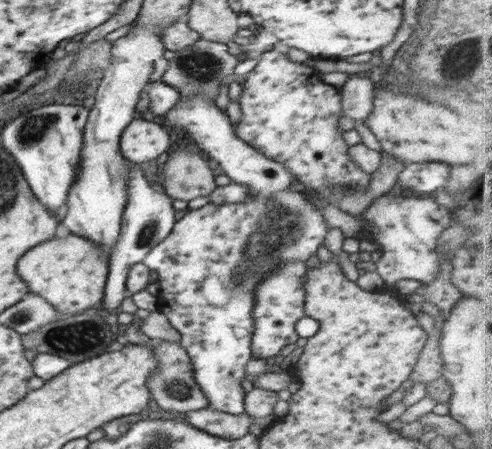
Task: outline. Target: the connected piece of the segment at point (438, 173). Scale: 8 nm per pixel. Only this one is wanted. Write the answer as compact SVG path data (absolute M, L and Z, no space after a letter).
M446 162L407 163L399 174L397 184L403 190L425 194L444 186L450 178L451 167Z

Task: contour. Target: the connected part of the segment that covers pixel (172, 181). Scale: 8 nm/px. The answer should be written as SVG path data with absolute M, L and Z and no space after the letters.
M182 148L170 152L167 161L160 165L164 176L165 193L172 199L184 200L187 203L200 196L209 196L217 187L214 182L215 176L208 167L208 159L203 154L192 153Z

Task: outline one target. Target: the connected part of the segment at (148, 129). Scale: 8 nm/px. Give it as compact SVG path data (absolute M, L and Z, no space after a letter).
M135 118L120 137L120 152L131 163L161 160L169 148L169 128L146 119Z

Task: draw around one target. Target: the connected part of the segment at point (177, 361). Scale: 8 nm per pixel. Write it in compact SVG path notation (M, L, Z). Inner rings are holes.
M150 340L148 346L154 348L156 359L156 372L148 377L147 387L152 393L157 410L176 412L178 415L186 415L192 411L209 407L208 399L204 397L202 390L193 377L193 365L186 353L178 343L164 342L164 340Z

